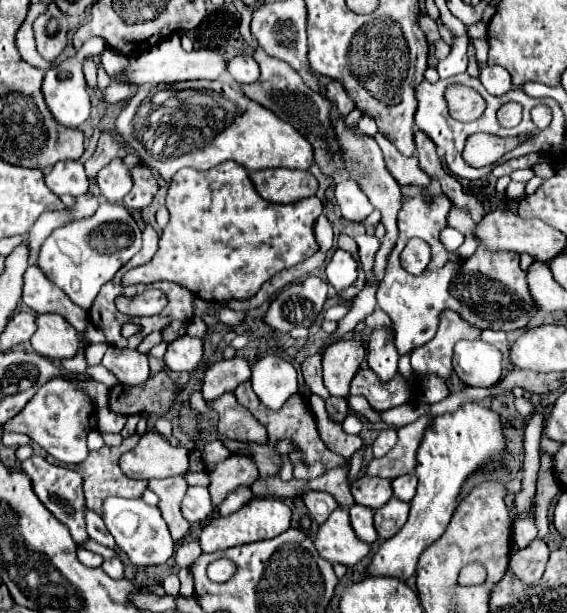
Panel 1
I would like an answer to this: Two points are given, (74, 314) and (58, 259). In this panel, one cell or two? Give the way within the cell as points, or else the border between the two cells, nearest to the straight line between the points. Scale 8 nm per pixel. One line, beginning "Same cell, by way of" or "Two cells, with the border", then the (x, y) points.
Two cells, with the border (41, 270), (43, 270), (48, 280), (51, 280), (61, 291), (64, 291), (68, 298), (71, 298), (73, 303), (76, 303), (84, 310), (88, 310)

